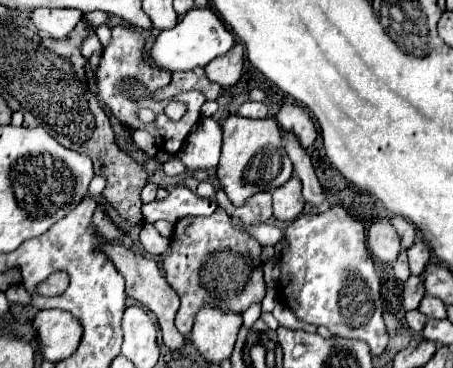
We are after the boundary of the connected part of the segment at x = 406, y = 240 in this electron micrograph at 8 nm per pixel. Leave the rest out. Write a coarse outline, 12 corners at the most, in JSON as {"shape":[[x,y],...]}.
{"shape":[[391,217],[401,237],[401,247],[415,241],[415,227],[403,217]]}

